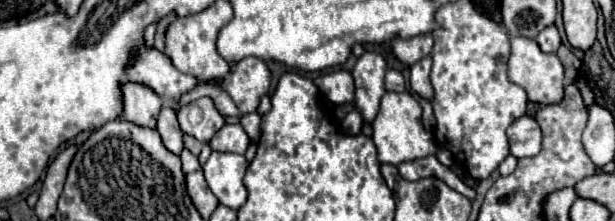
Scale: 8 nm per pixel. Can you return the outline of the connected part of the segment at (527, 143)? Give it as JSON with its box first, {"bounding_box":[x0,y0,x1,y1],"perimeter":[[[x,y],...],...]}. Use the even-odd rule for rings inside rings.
{"bounding_box":[506,116,542,158],"perimeter":[[[522,116],[506,130],[510,142],[510,154],[516,158],[536,156],[540,152],[542,132],[532,116]]]}

